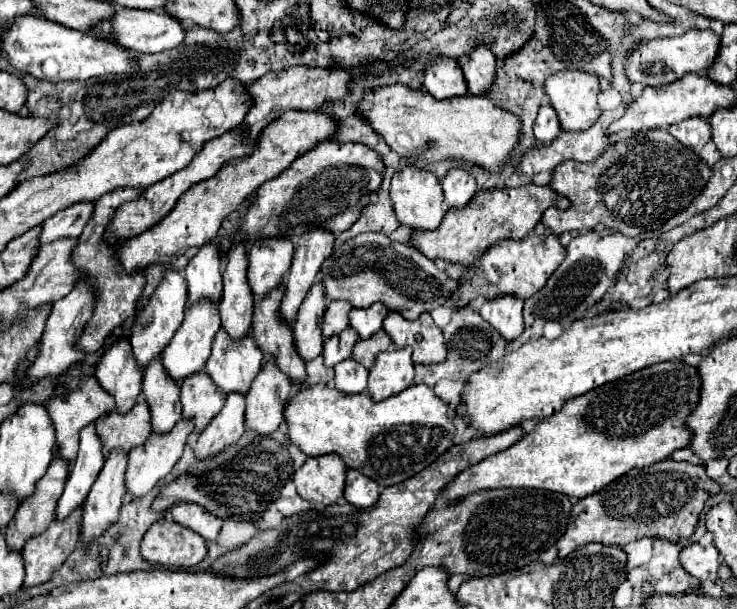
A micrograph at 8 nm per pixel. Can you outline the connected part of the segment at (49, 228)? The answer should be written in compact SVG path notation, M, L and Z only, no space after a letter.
M78 202L46 218L40 224L38 244L44 246L62 238L78 238L80 230L84 230L84 222L88 222L88 214L92 214L92 202Z

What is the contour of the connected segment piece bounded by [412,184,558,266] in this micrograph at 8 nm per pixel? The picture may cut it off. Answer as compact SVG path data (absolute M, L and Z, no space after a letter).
M530 184L526 188L494 188L488 192L478 192L476 198L464 210L448 210L442 224L432 232L414 230L412 244L430 260L444 258L448 262L460 262L470 266L484 254L484 250L498 240L512 238L520 240L528 236L536 222L542 218L544 210L558 204L558 194L550 186Z

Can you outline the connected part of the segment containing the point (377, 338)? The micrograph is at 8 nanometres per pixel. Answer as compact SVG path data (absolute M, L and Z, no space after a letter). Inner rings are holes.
M380 330L378 334L372 334L372 338L368 340L358 340L352 350L352 358L360 362L364 368L372 368L376 356L390 348L392 348L392 340L384 334L384 330Z

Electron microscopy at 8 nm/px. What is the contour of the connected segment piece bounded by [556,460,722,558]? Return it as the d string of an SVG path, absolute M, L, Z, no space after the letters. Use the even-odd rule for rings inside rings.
M664 460L644 470L630 470L604 490L586 496L572 506L572 522L556 544L558 556L564 558L588 542L626 546L644 536L658 536L670 542L686 540L694 534L706 500L720 490L720 484L706 474L706 466L702 464Z

